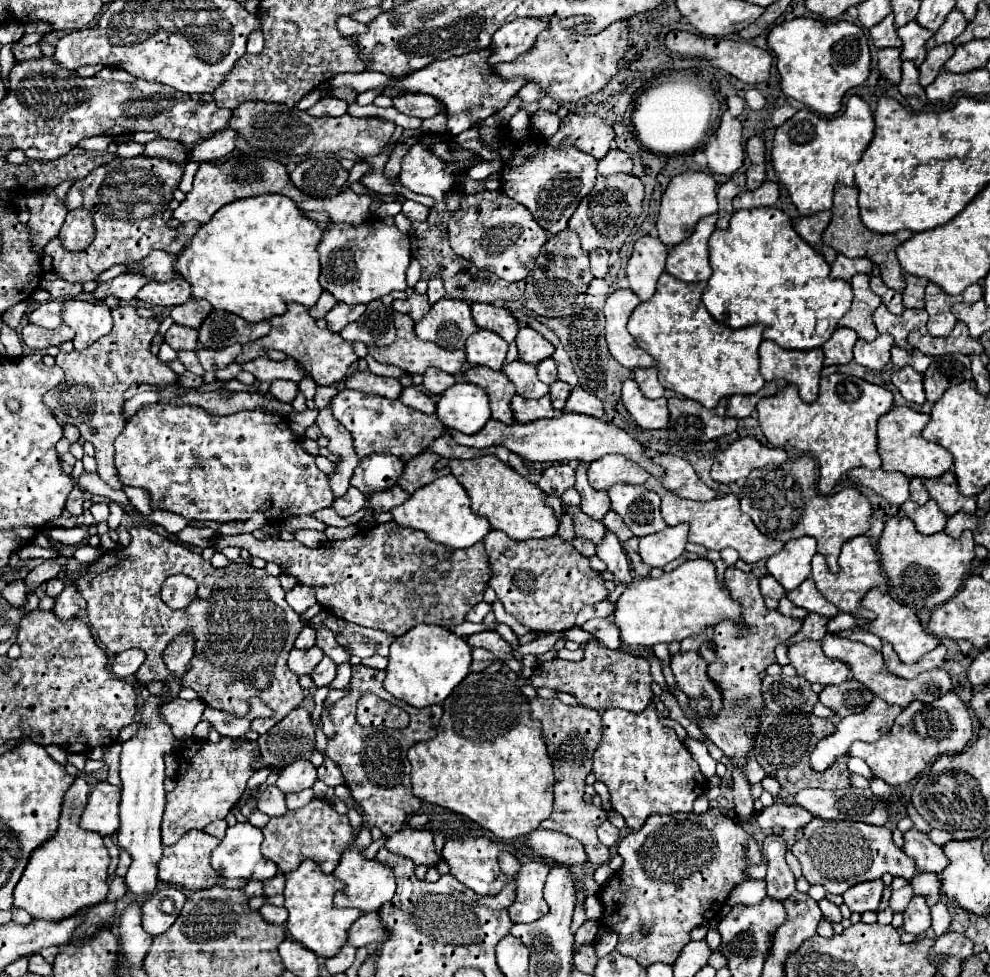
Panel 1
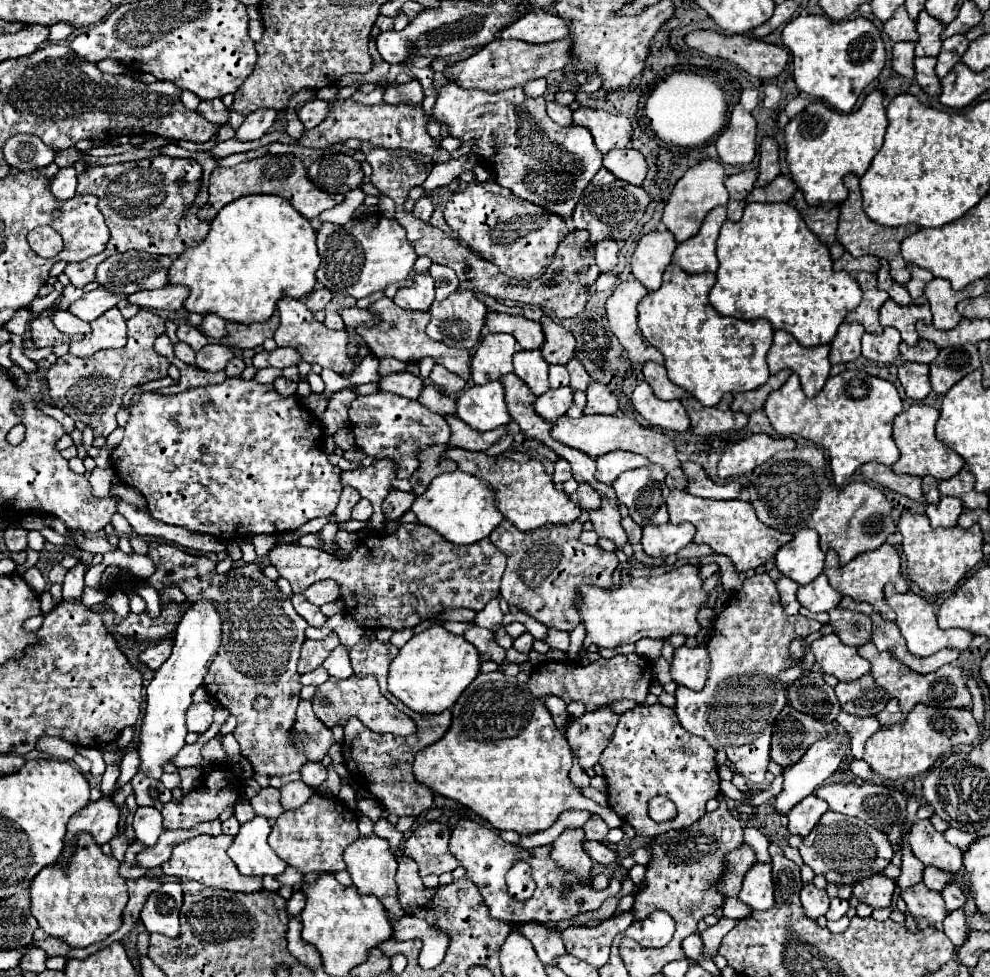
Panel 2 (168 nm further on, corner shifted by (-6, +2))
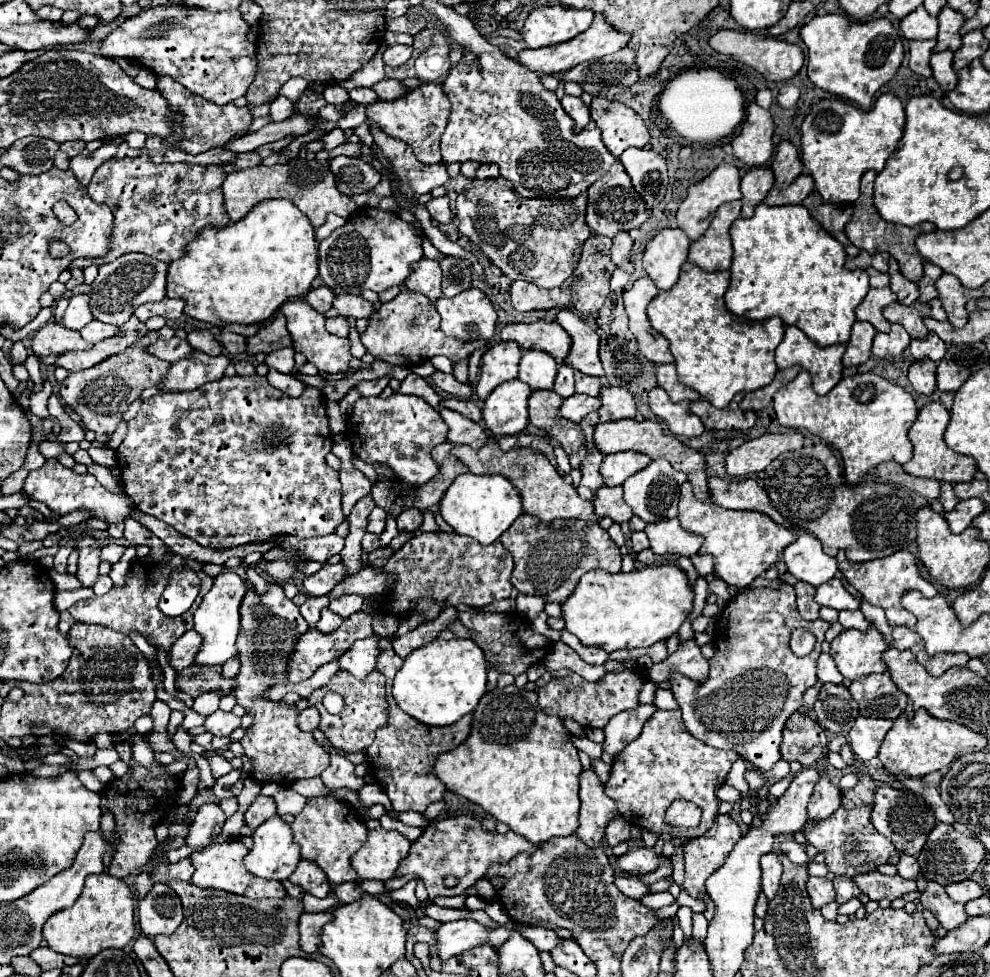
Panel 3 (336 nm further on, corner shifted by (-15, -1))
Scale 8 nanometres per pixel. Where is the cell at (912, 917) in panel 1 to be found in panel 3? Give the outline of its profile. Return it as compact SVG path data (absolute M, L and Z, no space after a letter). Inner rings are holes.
M927 882L927 888L921 892L919 902L923 904L923 908L931 910L937 916L937 920L941 922L941 926L947 930L953 930L967 920L963 904L953 902L945 894L945 888L937 882Z

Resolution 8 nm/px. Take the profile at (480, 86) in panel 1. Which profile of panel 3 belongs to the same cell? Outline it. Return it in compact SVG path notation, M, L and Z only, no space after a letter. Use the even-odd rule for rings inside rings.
M595 14L593 24L583 34L579 34L573 40L563 42L559 46L545 46L545 48L535 48L535 50L533 48L521 50L517 54L517 62L521 66L525 66L527 70L535 72L535 74L559 74L559 72L567 72L569 68L573 68L573 66L577 66L581 62L593 62L593 60L599 60L599 58L603 58L607 54L613 54L613 52L621 50L625 44L627 44L627 34L621 34L615 28L607 26L605 20L603 20L603 16L601 14Z

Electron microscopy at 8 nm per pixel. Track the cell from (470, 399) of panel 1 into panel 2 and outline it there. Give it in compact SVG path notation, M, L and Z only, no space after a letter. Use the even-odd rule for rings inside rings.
M500 381L474 385L464 391L458 399L456 415L476 431L490 431L512 421Z

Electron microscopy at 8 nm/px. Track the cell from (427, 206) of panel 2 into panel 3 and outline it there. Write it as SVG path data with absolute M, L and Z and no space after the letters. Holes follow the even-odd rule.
M441 196L441 198L431 198L425 206L431 214L431 218L439 224L445 224L451 220L451 210L449 210L449 198Z

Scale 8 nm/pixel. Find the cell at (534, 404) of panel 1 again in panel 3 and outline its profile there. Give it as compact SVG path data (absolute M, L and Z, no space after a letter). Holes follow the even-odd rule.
M573 394L569 398L563 398L563 404L559 408L559 416L567 418L571 422L581 422L593 410L599 410L599 398Z

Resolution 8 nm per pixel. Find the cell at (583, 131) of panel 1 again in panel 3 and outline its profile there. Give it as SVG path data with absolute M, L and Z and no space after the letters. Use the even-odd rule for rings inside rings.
M593 98L589 112L593 122L603 132L603 142L607 150L615 158L621 156L621 152L629 146L643 148L651 138L641 116L619 102L607 98Z

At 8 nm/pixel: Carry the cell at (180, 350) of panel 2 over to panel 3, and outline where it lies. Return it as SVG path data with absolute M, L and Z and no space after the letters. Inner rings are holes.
M173 336L171 340L159 340L155 342L155 346L151 346L151 354L155 354L157 358L163 358L167 362L179 362L183 358L187 358L189 354L193 354L193 348L189 346L187 340L179 340L177 336Z

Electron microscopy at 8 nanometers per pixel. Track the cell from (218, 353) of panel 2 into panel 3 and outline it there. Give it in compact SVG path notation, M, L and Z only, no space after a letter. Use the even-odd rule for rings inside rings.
M193 352L189 358L175 362L167 372L167 382L161 382L159 386L171 392L195 390L205 382L223 378L223 372L229 366L229 362L231 360L225 354L209 356L203 352Z

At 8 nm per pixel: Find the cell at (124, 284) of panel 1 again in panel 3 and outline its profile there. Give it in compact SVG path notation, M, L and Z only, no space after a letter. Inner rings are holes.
M87 294L71 296L61 324L71 330L81 330L91 320L93 320L93 314L91 314L91 304L89 304Z

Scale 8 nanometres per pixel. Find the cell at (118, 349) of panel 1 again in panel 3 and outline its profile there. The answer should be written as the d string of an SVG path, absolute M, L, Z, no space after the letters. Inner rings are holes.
M149 330L143 338L139 338L125 352L111 356L111 358L95 364L93 368L71 372L61 382L61 388L59 388L61 398L65 400L67 406L71 406L79 414L81 422L97 434L99 442L107 444L107 440L111 440L111 436L113 436L117 424L123 420L123 414L127 412L129 404L133 400L137 400L145 388L155 386L165 380L171 364L165 360L159 360L157 356L149 354L149 350L147 350L147 346L153 344L155 340L159 340L159 332Z

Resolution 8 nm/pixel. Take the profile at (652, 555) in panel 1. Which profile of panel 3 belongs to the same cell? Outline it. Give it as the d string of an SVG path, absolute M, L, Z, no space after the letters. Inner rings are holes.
M677 518L663 520L655 524L647 524L645 528L651 550L655 554L679 554L679 556L693 556L699 552L703 538L699 534L685 532Z

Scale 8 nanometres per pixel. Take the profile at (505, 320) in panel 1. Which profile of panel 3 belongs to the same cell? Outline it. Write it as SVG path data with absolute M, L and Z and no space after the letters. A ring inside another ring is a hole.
M543 320L531 324L505 324L501 330L501 340L515 340L525 350L543 350L557 362L561 362L571 348L571 338L567 336L567 332L557 322Z

